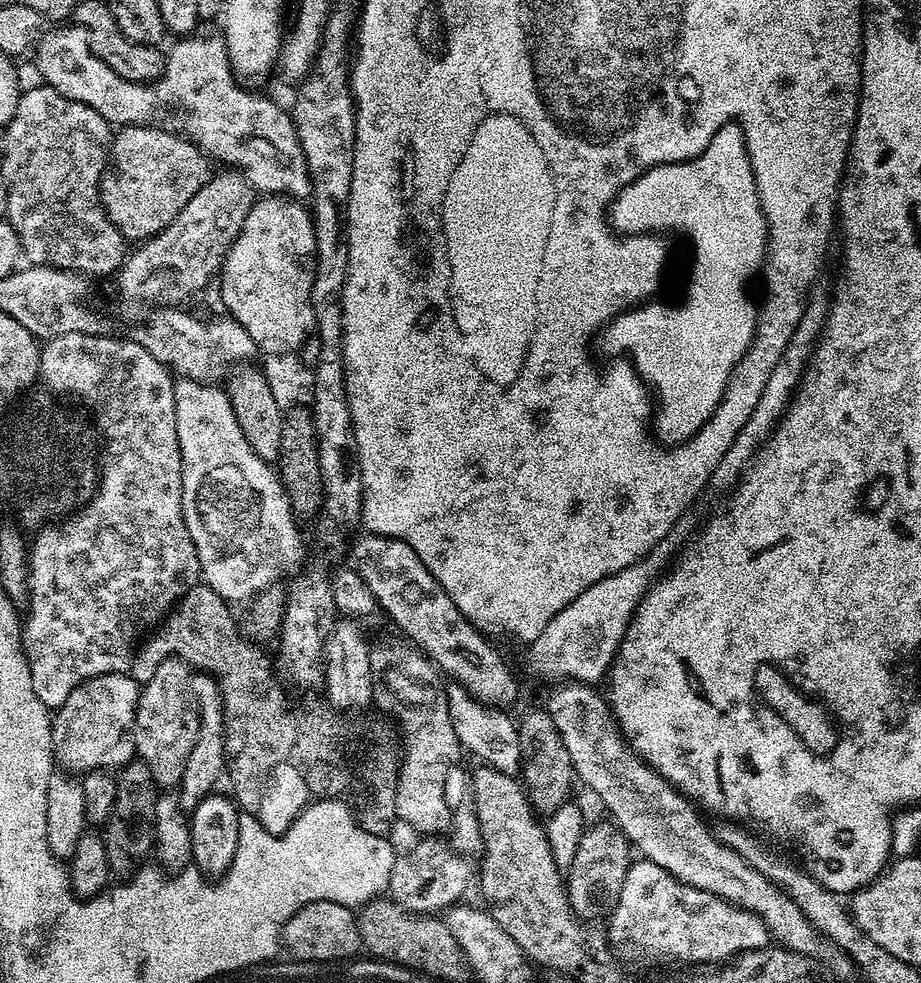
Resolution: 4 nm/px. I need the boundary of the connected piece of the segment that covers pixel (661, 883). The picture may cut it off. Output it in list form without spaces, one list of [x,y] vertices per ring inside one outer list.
[[[637,861],[629,863],[622,898],[612,911],[612,925],[606,928],[613,949],[628,956],[645,952],[656,960],[688,964],[684,966],[719,966],[742,952],[769,947],[768,927],[762,918],[706,890],[683,884],[654,862]]]

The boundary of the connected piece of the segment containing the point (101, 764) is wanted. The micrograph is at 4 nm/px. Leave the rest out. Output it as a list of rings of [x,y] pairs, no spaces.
[[[123,672],[82,682],[55,713],[52,726],[55,763],[69,774],[119,770],[130,763],[136,756],[132,731],[140,689],[141,685]]]

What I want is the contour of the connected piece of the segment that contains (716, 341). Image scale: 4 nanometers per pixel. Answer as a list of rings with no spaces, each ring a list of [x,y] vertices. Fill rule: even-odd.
[[[723,124],[718,134],[710,138],[710,146],[694,158],[659,164],[643,172],[612,201],[610,224],[620,234],[681,232],[692,243],[692,277],[688,280],[688,297],[681,304],[641,303],[613,316],[598,333],[601,354],[612,356],[608,358],[627,358],[654,393],[655,439],[668,446],[683,444],[711,421],[714,410],[725,399],[728,381],[756,337],[758,300],[752,297],[752,279],[765,267],[770,241],[740,125]]]

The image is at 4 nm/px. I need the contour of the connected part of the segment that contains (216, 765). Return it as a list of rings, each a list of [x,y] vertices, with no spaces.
[[[197,671],[190,680],[190,699],[200,716],[198,738],[190,758],[186,758],[186,770],[182,770],[182,782],[178,789],[178,799],[184,811],[191,813],[207,796],[217,791],[216,783],[226,776],[226,757],[224,754],[223,696],[214,677]]]

